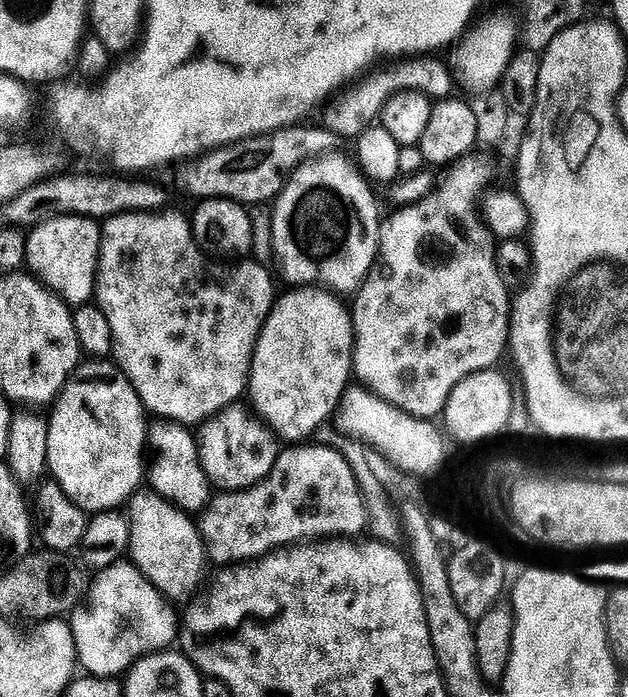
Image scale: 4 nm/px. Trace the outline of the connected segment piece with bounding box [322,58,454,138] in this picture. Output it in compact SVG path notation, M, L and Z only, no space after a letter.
M408 58L405 59L408 60L405 64L396 64L393 68L386 69L385 72L376 72L373 76L366 77L361 84L353 83L351 85L353 88L345 96L337 95L323 109L323 111L325 110L323 127L327 131L333 132L338 138L344 138L344 136L359 138L366 129L373 127L379 121L380 111L383 110L389 97L398 92L421 92L433 101L449 99L453 95L453 69L449 65L447 68L440 60L428 59L432 58Z

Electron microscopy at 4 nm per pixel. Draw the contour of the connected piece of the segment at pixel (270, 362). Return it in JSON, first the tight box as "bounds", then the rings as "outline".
{"bounds":[250,286,354,442],"outline":[[[296,286],[272,305],[272,312],[260,332],[256,353],[252,355],[252,375],[250,377],[250,396],[256,403],[255,411],[284,442],[304,442],[315,428],[333,419],[339,409],[340,400],[350,387],[354,376],[352,353],[354,333],[352,313],[339,295],[320,286]]]}

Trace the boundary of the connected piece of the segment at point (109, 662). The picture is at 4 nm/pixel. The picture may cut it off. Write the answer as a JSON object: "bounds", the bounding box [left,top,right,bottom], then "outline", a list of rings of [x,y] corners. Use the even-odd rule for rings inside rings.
{"bounds":[70,560,178,679],"outline":[[[121,560],[109,567],[108,574],[100,570],[95,575],[96,580],[90,590],[88,602],[70,618],[77,661],[85,673],[100,679],[125,675],[145,656],[169,649],[178,636],[178,620],[176,624],[176,616],[170,608],[172,606],[136,566]],[[122,596],[126,596],[126,602],[122,600]],[[122,608],[126,608],[126,618],[136,618],[126,620],[126,634],[124,628],[120,628],[124,620],[112,620],[116,618],[116,612],[124,612]]]}

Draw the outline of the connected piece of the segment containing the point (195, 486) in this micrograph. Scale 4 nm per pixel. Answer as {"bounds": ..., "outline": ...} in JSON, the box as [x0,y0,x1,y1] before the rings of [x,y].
{"bounds":[146,419,210,514],"outline":[[[157,419],[156,425],[149,427],[146,432],[146,444],[149,449],[156,451],[156,457],[151,457],[150,467],[146,472],[146,480],[151,491],[166,498],[177,508],[189,514],[199,514],[208,507],[210,485],[208,475],[200,461],[200,445],[197,437],[192,436],[187,427],[170,420]]]}

